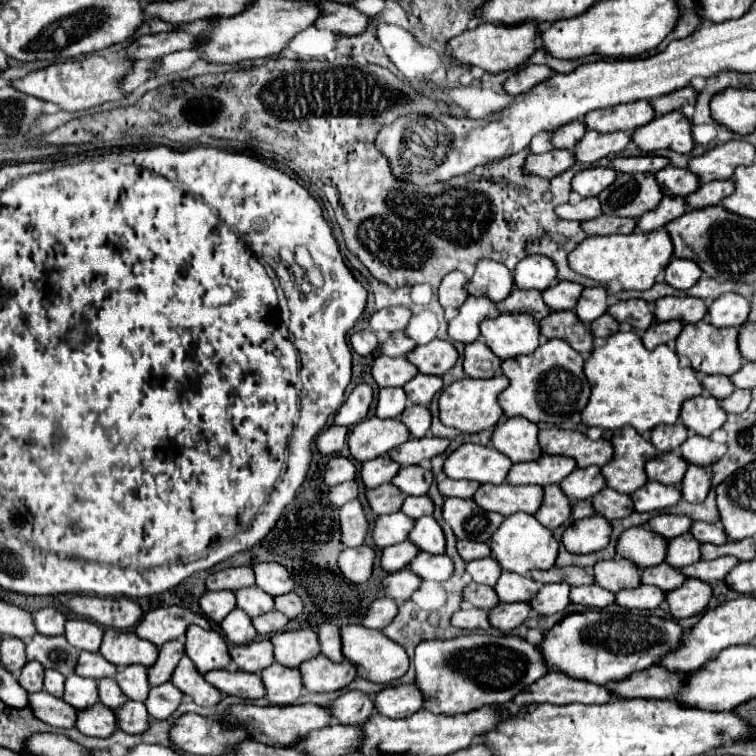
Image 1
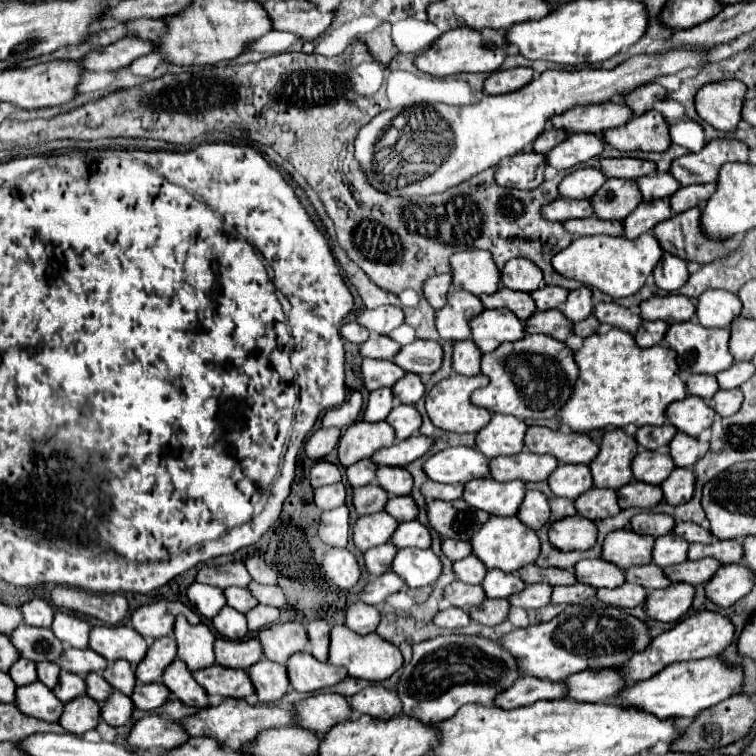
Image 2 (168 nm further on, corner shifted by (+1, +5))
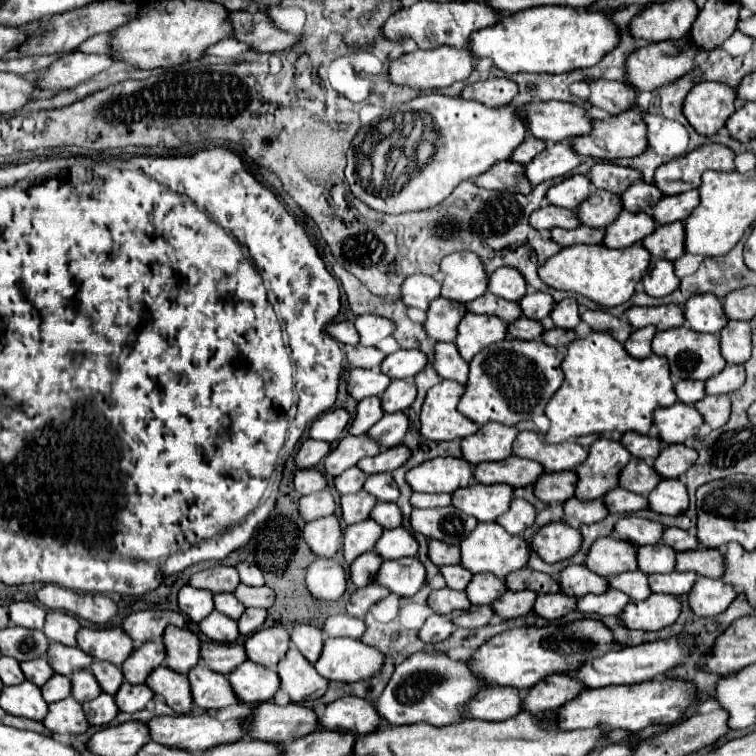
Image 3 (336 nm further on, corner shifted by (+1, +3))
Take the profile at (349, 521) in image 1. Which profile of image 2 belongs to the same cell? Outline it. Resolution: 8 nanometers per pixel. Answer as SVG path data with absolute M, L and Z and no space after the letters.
M338 506L334 510L322 512L318 524L318 536L324 544L344 548L348 544L348 532L350 532L350 524L348 524L346 506Z

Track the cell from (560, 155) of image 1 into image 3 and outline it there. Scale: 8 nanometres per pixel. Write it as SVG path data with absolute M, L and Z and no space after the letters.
M512 160L498 162L496 166L492 166L492 170L480 174L480 178L476 178L474 182L488 190L508 190L508 192L520 192L520 194L532 192L532 184L524 174L524 166Z

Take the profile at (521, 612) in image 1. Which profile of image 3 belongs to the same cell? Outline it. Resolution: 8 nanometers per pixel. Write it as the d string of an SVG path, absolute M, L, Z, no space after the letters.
M470 606L468 610L456 610L450 616L452 616L452 622L456 622L456 626L482 628L490 624L494 610L492 606Z

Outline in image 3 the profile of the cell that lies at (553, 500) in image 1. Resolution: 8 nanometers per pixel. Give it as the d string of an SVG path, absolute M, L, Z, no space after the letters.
M514 498L510 512L504 514L504 518L498 518L496 522L500 526L504 526L510 534L522 534L524 530L528 530L534 522L536 522L536 508L524 500L524 498Z

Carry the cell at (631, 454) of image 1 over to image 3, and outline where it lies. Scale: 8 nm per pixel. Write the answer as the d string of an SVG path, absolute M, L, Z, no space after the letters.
M600 436L592 446L588 458L576 466L578 484L576 496L594 500L618 486L618 474L628 464L632 454L616 440Z

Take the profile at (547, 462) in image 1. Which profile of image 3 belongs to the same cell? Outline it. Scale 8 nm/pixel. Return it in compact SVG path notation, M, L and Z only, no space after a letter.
M510 456L500 462L482 462L474 468L474 478L480 484L510 484L530 486L544 474L544 466L534 460Z

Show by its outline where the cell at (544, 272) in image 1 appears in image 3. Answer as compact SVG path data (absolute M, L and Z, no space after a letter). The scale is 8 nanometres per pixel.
M504 266L496 270L494 274L490 274L488 286L492 294L506 298L506 300L516 300L516 302L526 294L526 288L528 288L524 276L512 266Z

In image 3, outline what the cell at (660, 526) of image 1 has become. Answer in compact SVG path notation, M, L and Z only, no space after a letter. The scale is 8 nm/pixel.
M638 516L620 518L614 526L614 536L634 546L656 544L662 540L662 534L664 534L664 524L656 520L648 520L648 518L638 518Z

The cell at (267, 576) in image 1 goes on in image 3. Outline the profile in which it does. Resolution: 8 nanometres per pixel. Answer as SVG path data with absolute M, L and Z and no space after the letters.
M240 562L240 564L236 564L236 570L238 570L244 584L248 584L248 586L264 586L264 574L260 572L258 566L252 566L248 562Z

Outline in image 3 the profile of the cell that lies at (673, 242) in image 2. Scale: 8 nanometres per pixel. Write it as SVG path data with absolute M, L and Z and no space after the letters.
M672 222L658 226L650 236L644 238L644 248L652 252L652 256L666 258L666 260L678 260L684 256L684 222Z

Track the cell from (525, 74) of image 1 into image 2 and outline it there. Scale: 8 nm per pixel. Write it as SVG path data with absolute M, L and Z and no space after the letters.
M532 68L496 70L484 80L484 94L508 94L526 86L534 78Z

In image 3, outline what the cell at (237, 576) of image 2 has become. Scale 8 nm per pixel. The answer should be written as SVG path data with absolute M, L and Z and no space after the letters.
M214 566L210 570L202 570L202 572L196 572L192 578L190 578L190 584L194 588L206 588L214 594L218 592L234 592L236 586L240 584L240 576L238 576L238 570L234 566Z

